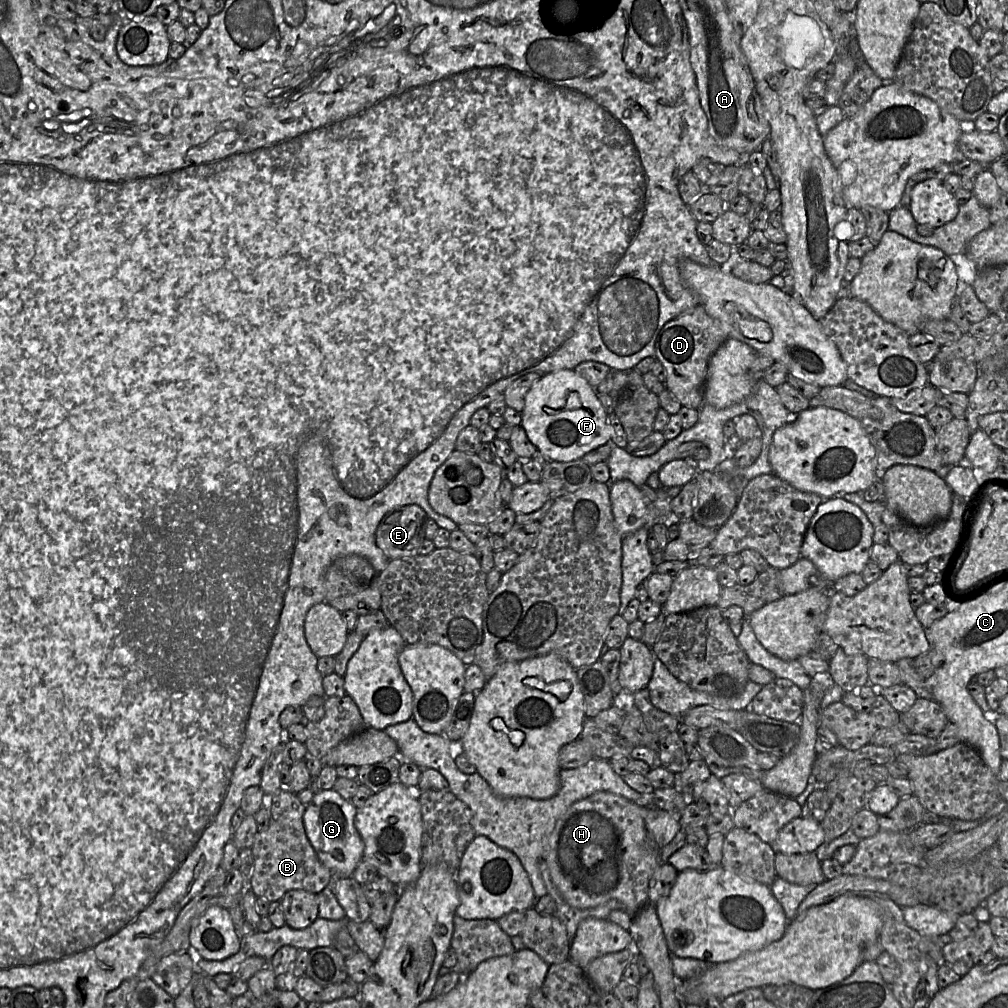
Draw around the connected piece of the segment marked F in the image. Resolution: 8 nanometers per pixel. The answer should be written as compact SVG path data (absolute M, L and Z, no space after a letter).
M574 369L558 370L541 376L527 392L525 405L520 413L520 426L527 437L539 452L552 461L569 462L580 459L612 437L612 426L597 397L596 388Z

